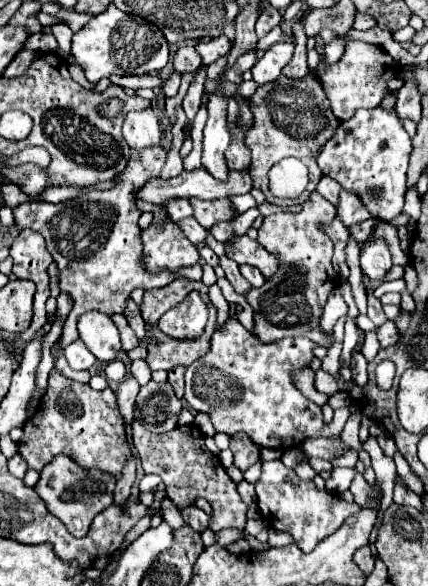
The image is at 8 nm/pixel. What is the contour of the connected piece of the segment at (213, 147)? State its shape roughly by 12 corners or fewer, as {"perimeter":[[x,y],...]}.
{"perimeter":[[212,93],[204,127],[202,165],[218,181],[228,179],[224,151],[226,99]]}

